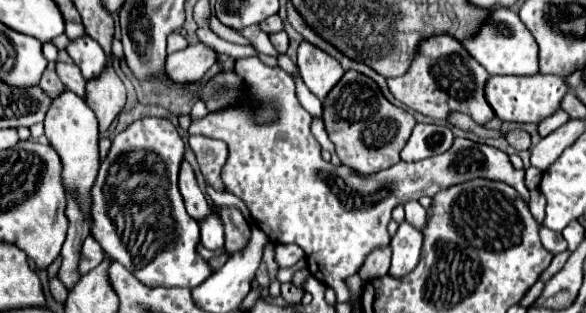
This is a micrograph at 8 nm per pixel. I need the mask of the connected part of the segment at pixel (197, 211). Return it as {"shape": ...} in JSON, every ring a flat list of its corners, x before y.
{"shape":[[182,162,182,168,180,168,180,194,184,198,186,212,196,222,202,222,204,218,208,218,210,206,208,206,202,190,198,188,196,176,194,176,194,172,192,172,192,168,190,168,188,162]]}

